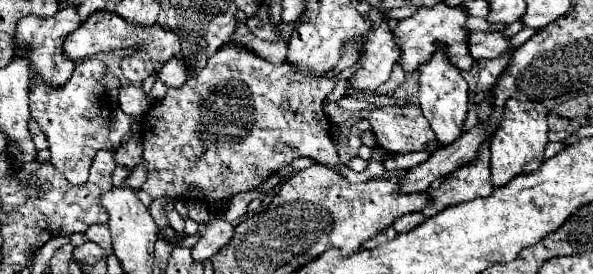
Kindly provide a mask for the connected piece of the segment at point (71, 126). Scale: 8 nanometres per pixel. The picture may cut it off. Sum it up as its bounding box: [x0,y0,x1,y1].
[29,57,111,185]

